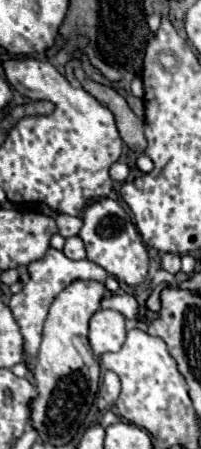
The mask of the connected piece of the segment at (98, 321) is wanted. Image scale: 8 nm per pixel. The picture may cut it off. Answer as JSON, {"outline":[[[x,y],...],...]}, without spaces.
{"outline":[[[97,310],[89,322],[89,344],[95,356],[117,352],[125,342],[125,318],[117,310]]]}

